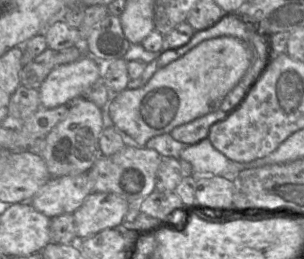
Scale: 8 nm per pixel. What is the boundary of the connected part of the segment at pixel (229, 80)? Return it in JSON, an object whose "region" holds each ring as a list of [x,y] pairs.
{"region":[[[231,36],[207,39],[179,59],[159,68],[143,87],[117,93],[110,104],[109,116],[114,124],[132,137],[139,146],[145,146],[154,136],[170,133],[178,126],[219,110],[224,98],[243,78],[251,62],[252,50],[246,42]]]}

